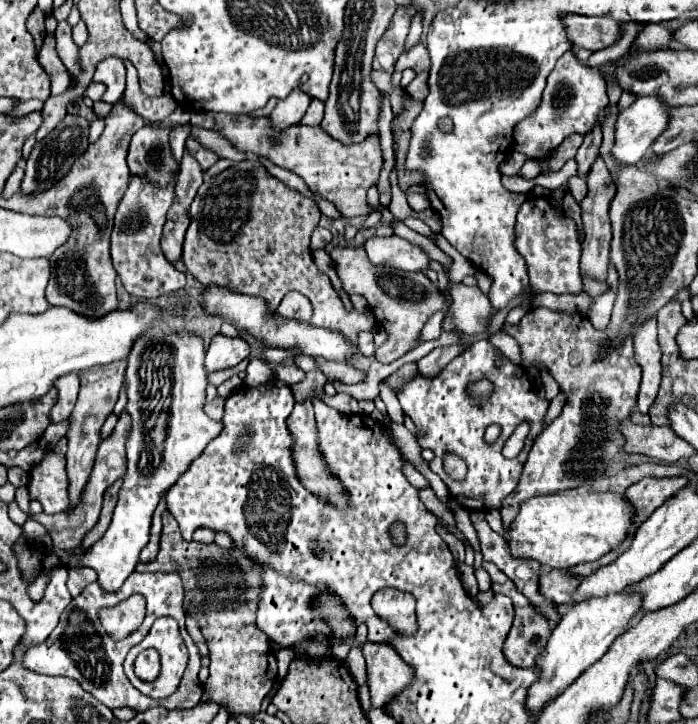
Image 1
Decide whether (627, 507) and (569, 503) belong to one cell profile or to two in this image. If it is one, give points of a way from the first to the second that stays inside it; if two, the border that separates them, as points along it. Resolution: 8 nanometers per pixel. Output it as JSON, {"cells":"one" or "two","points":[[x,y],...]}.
{"cells":"one","points":[[598,507]]}

